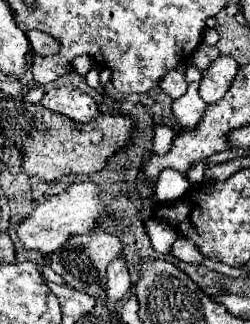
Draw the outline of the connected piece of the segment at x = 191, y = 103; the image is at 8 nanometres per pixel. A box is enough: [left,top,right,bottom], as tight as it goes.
[172,63,206,129]

